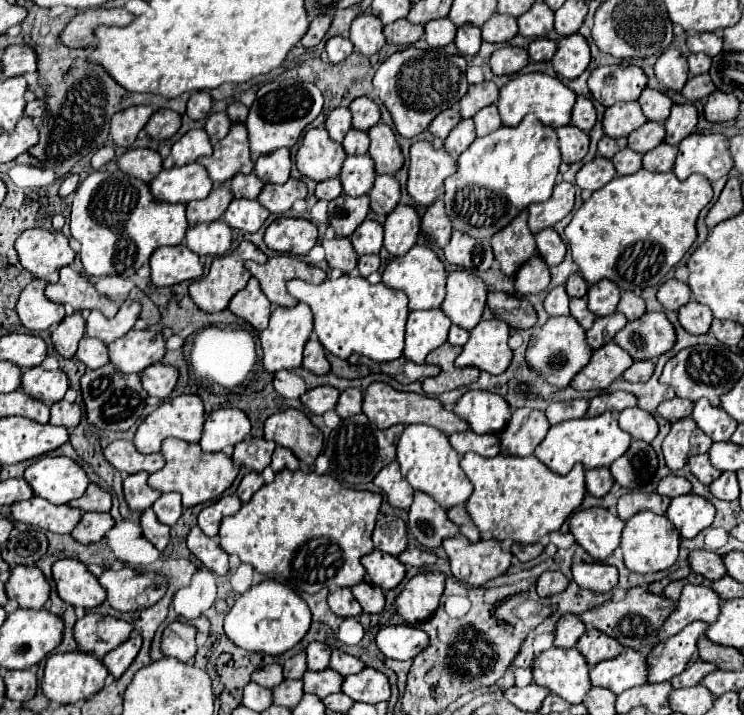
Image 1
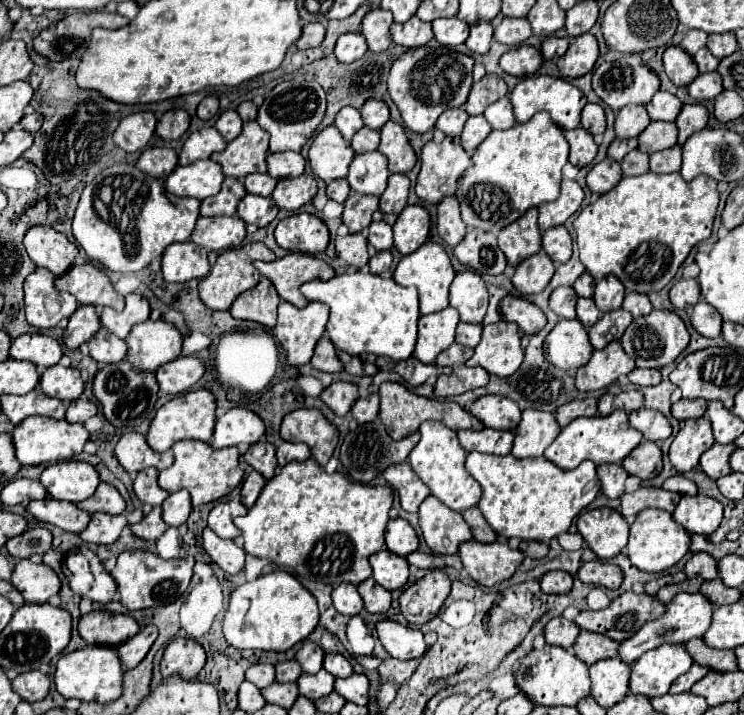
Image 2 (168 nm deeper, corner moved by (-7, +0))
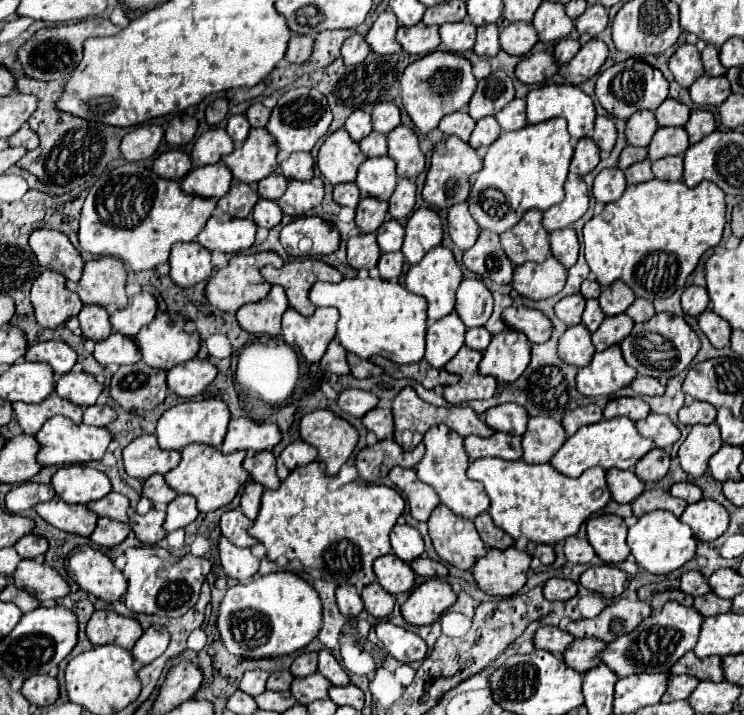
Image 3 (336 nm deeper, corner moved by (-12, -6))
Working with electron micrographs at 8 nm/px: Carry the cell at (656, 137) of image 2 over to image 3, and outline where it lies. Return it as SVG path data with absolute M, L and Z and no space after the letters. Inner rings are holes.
M660 127L648 145L648 157L654 161L668 155L682 155L688 145L688 133L682 127Z

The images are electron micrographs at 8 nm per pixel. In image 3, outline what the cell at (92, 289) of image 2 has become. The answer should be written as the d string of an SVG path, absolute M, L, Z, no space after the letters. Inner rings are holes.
M100 257L88 261L84 265L84 273L78 283L66 281L66 287L70 291L76 291L82 303L102 307L114 303L118 309L124 309L128 305L124 285L126 285L126 269L122 261L114 257Z

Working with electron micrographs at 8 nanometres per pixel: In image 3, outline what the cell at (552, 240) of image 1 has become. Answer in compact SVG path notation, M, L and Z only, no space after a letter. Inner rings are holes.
M572 227L552 231L550 233L550 247L552 247L552 255L566 269L570 269L576 263L576 259L578 259L578 237L576 237L576 231Z

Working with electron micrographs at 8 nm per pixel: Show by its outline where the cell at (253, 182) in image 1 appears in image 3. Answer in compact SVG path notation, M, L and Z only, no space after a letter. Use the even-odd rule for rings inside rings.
M268 175L262 181L258 181L258 195L264 199L278 201L286 191L286 183L288 181L282 175Z

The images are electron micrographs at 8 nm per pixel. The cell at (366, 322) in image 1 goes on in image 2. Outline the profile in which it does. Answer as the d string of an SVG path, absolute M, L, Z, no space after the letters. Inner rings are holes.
M357 271L335 275L329 281L313 279L301 285L301 293L309 301L323 301L331 307L327 335L337 349L349 355L387 355L393 361L403 361L413 355L419 319L419 299L415 287L401 287L393 279Z

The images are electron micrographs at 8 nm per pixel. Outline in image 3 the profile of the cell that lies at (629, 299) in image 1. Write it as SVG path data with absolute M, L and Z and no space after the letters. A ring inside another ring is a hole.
M636 299L636 301L632 303L632 307L628 307L628 311L626 311L626 315L630 315L636 323L648 321L654 313L656 313L656 311L654 311L654 305L652 305L652 301L648 301L648 299Z

